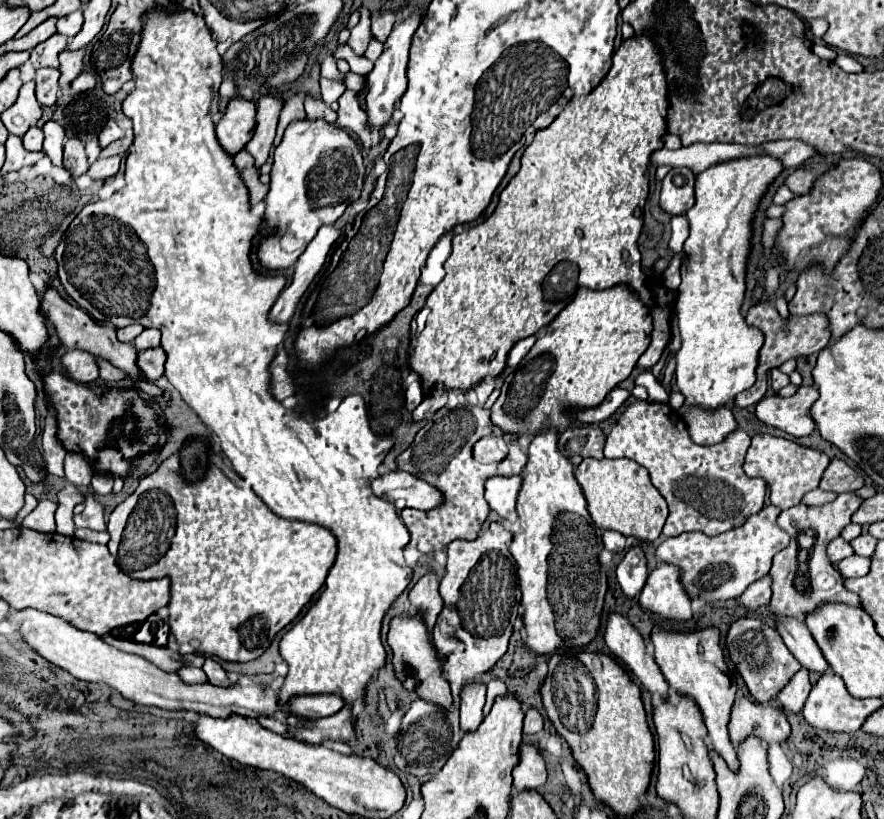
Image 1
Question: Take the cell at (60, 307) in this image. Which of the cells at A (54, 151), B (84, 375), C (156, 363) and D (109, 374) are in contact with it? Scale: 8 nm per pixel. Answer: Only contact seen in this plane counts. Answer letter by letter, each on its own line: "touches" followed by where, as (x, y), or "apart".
A: apart
B: touches (82, 349)
C: touches (139, 369)
D: touches (114, 365)

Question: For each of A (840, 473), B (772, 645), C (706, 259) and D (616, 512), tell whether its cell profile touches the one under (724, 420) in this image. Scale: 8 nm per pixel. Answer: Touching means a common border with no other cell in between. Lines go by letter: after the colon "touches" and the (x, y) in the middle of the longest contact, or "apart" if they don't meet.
A: apart
B: apart
C: touches (706, 408)
D: apart

